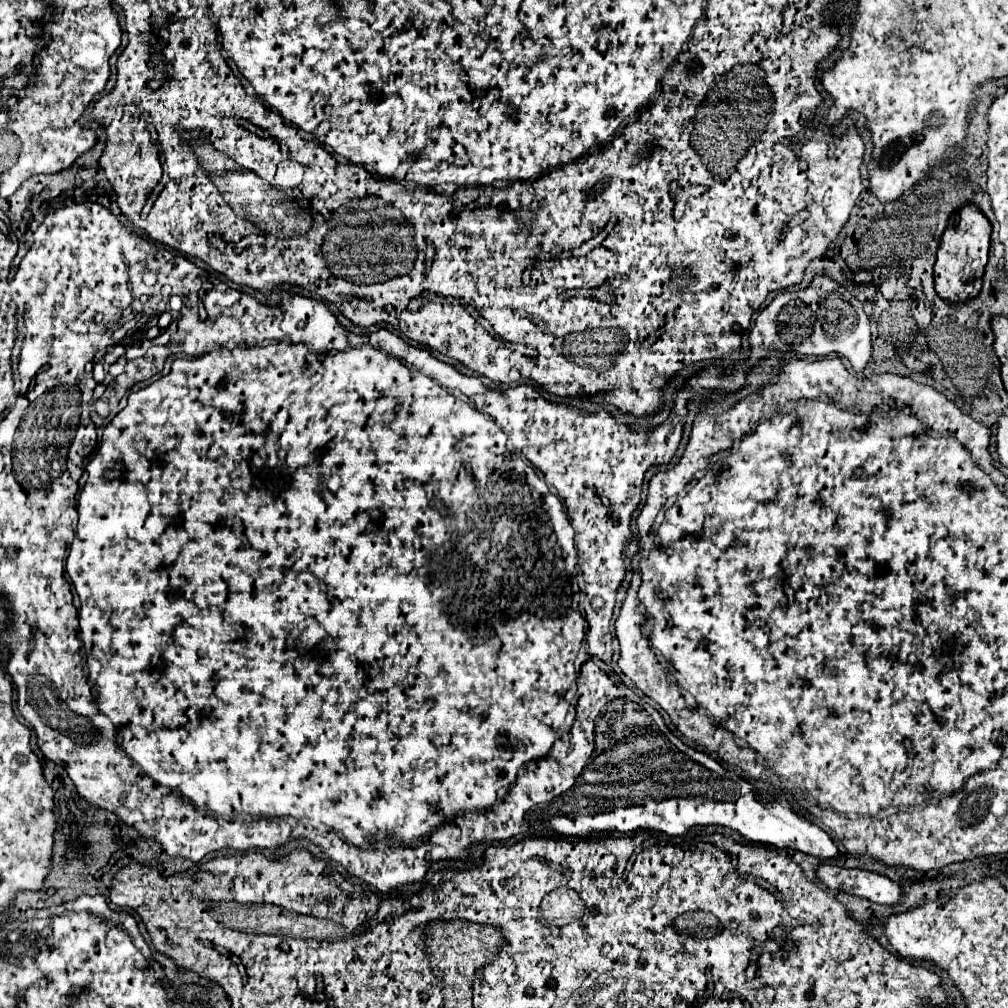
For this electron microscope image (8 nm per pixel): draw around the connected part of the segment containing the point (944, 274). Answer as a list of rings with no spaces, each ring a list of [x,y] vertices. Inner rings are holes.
[[[965,203],[957,211],[957,221],[949,221],[937,249],[935,289],[941,297],[945,297],[947,301],[967,301],[969,297],[975,297],[979,293],[981,277],[989,257],[989,237],[991,237],[989,219],[973,203]]]

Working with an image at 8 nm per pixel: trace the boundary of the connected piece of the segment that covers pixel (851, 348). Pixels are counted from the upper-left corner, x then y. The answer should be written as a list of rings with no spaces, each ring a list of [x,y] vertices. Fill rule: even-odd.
[[[815,275],[811,285],[805,289],[779,293],[765,309],[761,309],[759,317],[753,323],[753,329],[749,331],[749,343],[751,355],[743,363],[745,367],[755,365],[771,351],[787,351],[795,343],[803,343],[805,355],[843,355],[851,361],[855,371],[865,369],[871,359],[869,317],[865,315],[859,301],[843,285],[825,275]]]

